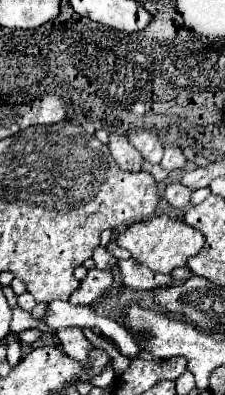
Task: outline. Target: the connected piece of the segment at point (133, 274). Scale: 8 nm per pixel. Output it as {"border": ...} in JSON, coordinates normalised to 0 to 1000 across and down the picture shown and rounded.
{"border":[[[591,653],[524,658],[524,678],[533,678],[542,714],[596,734],[667,734],[667,729],[764,714],[764,694],[702,694],[702,689],[631,673]]]}

